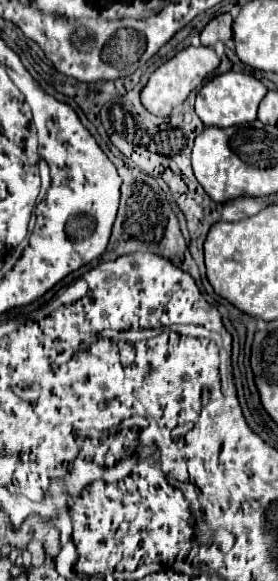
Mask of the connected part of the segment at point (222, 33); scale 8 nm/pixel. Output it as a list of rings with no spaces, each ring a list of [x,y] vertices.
[[[216,17],[216,19],[212,19],[206,27],[204,27],[204,31],[200,33],[200,41],[202,41],[202,45],[206,45],[206,47],[212,47],[216,41],[222,41],[222,39],[230,39],[232,37],[232,31],[230,29],[222,29],[222,21],[226,21],[226,23],[230,23],[230,17],[226,19],[222,19],[222,17]]]

